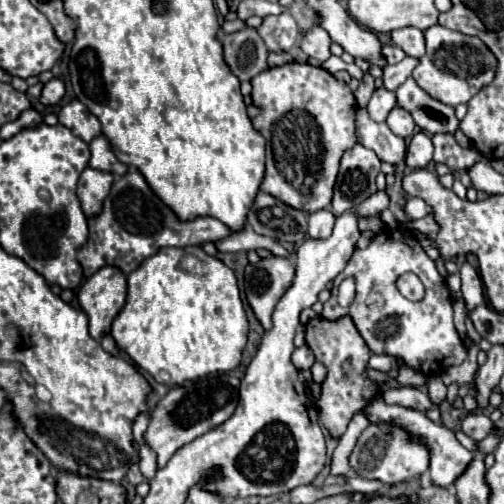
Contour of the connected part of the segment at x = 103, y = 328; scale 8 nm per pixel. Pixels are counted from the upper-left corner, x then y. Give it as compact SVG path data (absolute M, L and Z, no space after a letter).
M104 266L84 280L78 302L90 320L90 334L100 340L110 332L112 320L126 300L126 274L114 266Z

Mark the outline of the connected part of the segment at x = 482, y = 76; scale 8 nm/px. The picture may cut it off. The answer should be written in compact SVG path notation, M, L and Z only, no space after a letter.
M440 24L428 28L424 36L426 36L426 56L420 58L420 64L414 68L412 78L432 98L448 106L466 104L474 94L478 94L486 84L494 80L498 60L490 52L490 48L482 44L480 38L442 28Z

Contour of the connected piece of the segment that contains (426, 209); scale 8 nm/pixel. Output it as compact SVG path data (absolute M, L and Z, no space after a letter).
M406 196L406 204L404 204L404 214L408 218L424 218L432 212L432 208L422 200L422 198L414 198L414 196Z

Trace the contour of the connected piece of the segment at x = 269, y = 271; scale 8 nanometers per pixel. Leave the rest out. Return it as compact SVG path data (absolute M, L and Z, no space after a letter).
M264 258L258 264L246 266L244 292L246 300L264 326L264 330L272 328L272 312L284 292L290 288L294 280L294 262L290 258Z

